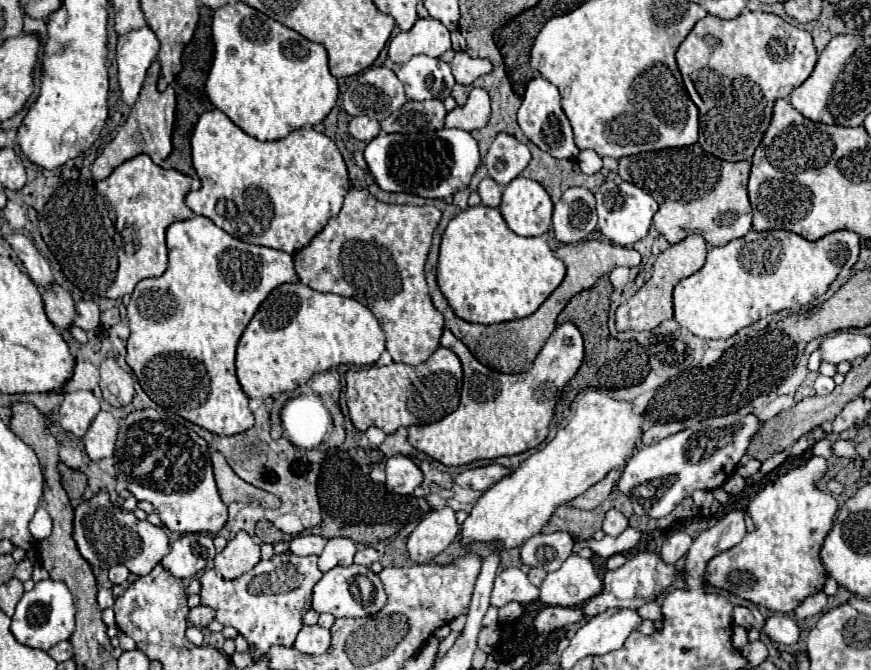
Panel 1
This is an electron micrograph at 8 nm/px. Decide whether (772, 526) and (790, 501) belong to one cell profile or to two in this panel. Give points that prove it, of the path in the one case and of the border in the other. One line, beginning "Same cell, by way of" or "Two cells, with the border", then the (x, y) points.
Same cell, by way of (783, 516)

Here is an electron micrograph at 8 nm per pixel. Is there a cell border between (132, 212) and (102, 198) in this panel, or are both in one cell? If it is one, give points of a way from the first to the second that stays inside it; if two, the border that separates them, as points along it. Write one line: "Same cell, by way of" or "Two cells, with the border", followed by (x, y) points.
Same cell, by way of (116, 206)

